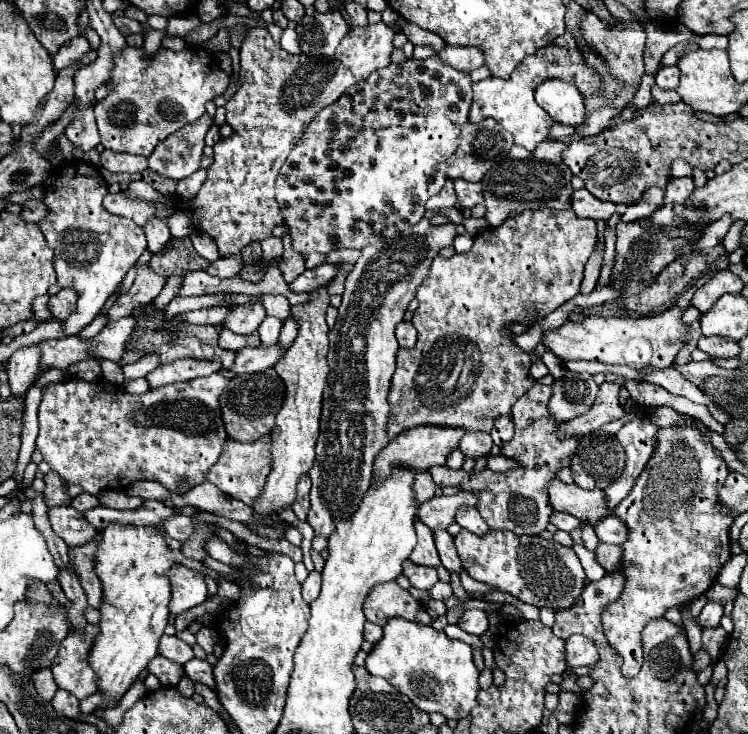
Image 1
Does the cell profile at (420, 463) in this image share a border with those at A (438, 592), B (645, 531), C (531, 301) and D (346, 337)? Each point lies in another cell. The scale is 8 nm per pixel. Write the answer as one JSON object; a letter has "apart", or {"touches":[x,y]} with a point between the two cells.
{"A":"apart","B":"apart","C":{"touches":[428,426]},"D":{"touches":[374,459]}}

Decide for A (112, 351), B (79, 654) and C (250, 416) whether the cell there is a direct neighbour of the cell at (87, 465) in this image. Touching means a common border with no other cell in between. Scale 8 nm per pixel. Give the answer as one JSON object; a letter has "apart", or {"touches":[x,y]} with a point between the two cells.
{"A":"apart","B":"apart","C":{"touches":[221,410]}}

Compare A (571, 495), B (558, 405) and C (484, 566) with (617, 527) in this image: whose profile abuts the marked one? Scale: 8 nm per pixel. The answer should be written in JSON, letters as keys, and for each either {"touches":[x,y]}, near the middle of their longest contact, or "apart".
{"A":{"touches":[601,518]},"B":"apart","C":"apart"}

